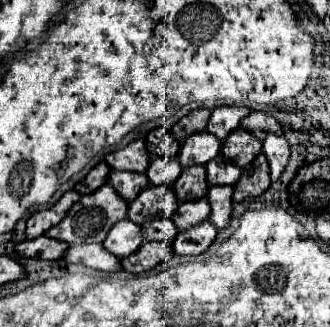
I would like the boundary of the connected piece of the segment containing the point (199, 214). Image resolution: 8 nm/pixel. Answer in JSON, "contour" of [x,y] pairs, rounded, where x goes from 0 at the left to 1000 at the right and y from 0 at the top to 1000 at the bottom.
{"contour":[[[612,602],[600,615],[545,621],[527,664],[521,664],[521,676],[545,706],[558,706],[558,700],[576,700],[582,688],[612,682],[630,664],[630,651],[636,651],[636,627],[630,627],[624,602]]]}

